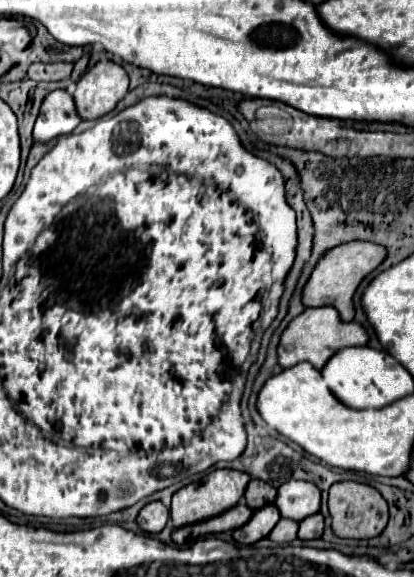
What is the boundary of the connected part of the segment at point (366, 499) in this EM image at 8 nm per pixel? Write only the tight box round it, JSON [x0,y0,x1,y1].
[329,481,389,539]

